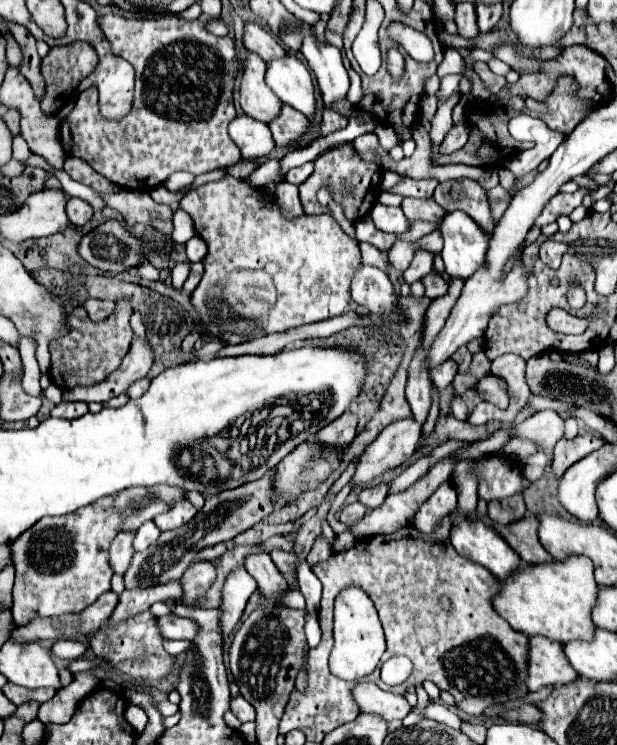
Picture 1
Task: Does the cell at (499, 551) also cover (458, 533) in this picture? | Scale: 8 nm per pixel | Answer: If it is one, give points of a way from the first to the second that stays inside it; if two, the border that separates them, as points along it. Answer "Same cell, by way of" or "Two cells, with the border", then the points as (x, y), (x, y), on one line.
Same cell, by way of (478, 540)

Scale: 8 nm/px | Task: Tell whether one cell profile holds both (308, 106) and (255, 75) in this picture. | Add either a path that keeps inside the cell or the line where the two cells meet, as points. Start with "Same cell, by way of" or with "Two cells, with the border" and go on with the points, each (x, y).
Two cells, with the border (266, 63), (267, 71), (265, 82), (267, 83), (267, 86), (271, 88), (271, 90), (277, 95), (277, 98), (281, 100), (282, 105)

